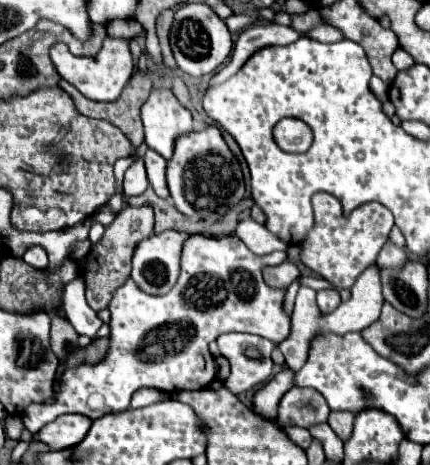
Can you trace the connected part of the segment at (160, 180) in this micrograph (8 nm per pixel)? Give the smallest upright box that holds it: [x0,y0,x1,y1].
[143,148,169,198]

